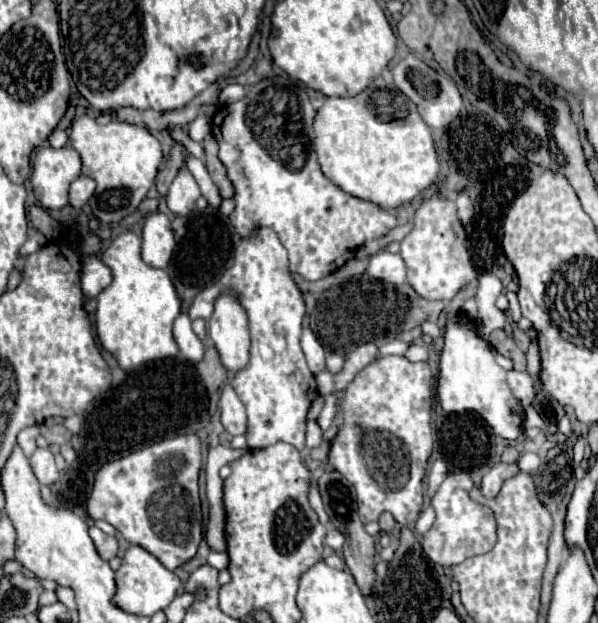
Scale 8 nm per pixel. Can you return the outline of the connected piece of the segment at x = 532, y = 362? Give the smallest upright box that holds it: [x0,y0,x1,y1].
[527,342,541,380]

